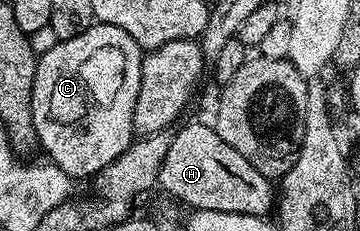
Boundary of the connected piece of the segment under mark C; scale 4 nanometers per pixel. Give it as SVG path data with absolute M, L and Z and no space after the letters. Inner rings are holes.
M95 22L84 33L80 33L71 39L63 39L57 42L54 48L38 55L38 68L32 85L32 121L38 134L41 150L44 149L50 154L47 155L49 162L55 163L60 169L64 169L64 173L68 173L71 179L81 181L85 175L90 175L89 177L97 176L116 157L120 157L120 153L129 149L130 144L134 142L136 138L134 109L136 107L136 97L140 91L140 69L142 68L143 54L144 51L138 46L137 41L130 37L124 29L117 28L116 25Z

